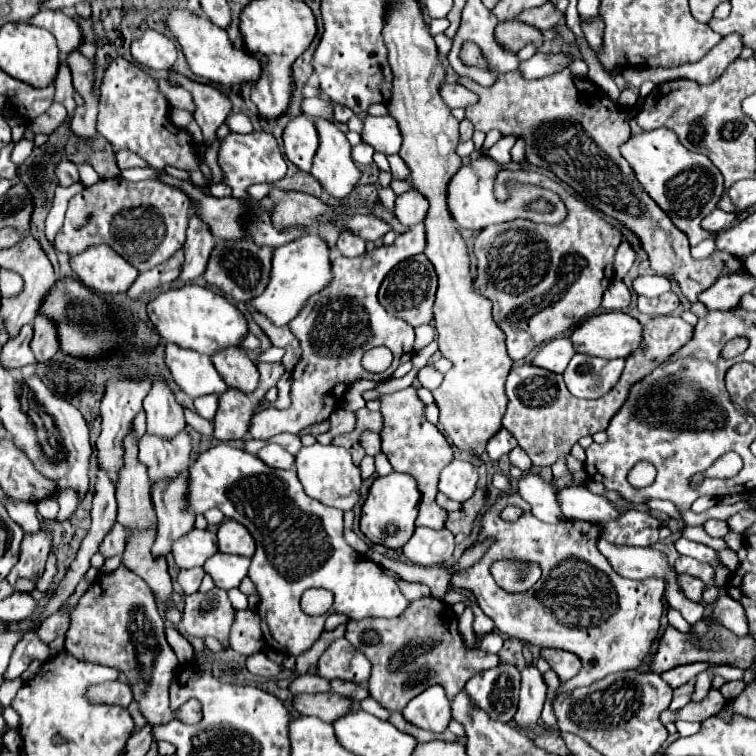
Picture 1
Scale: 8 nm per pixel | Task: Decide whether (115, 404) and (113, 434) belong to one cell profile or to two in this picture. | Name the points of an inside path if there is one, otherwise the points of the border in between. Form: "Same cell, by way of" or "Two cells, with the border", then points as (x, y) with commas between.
Same cell, by way of (116, 419)

